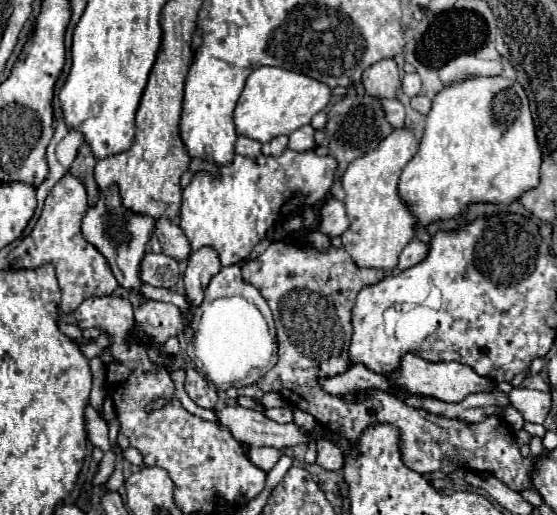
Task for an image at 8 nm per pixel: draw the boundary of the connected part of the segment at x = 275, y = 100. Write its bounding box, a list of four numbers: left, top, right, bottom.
[234,66,330,142]

